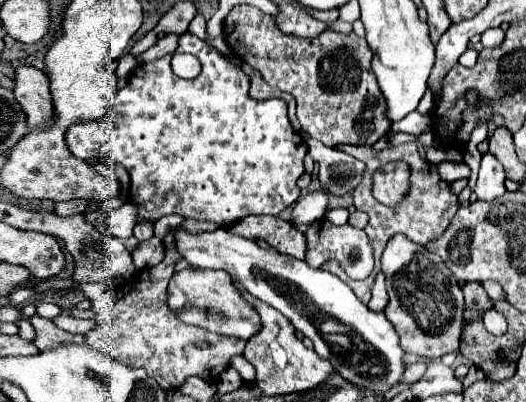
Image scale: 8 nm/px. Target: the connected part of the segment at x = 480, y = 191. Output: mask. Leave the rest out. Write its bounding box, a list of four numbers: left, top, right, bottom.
[474,152,506,200]

